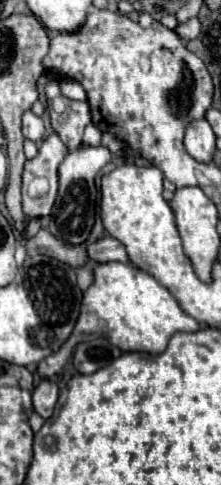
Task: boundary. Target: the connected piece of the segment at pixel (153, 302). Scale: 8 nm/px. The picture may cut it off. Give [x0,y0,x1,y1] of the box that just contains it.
[38,262,200,378]

